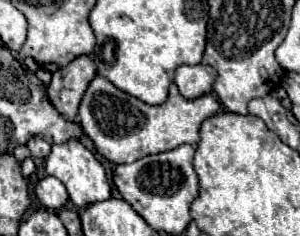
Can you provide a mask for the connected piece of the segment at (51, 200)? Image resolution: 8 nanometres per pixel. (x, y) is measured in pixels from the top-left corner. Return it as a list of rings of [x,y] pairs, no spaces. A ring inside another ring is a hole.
[[[44,177],[36,183],[34,193],[38,197],[38,201],[48,207],[48,209],[62,209],[68,201],[68,193],[66,187],[56,179],[56,177]]]

